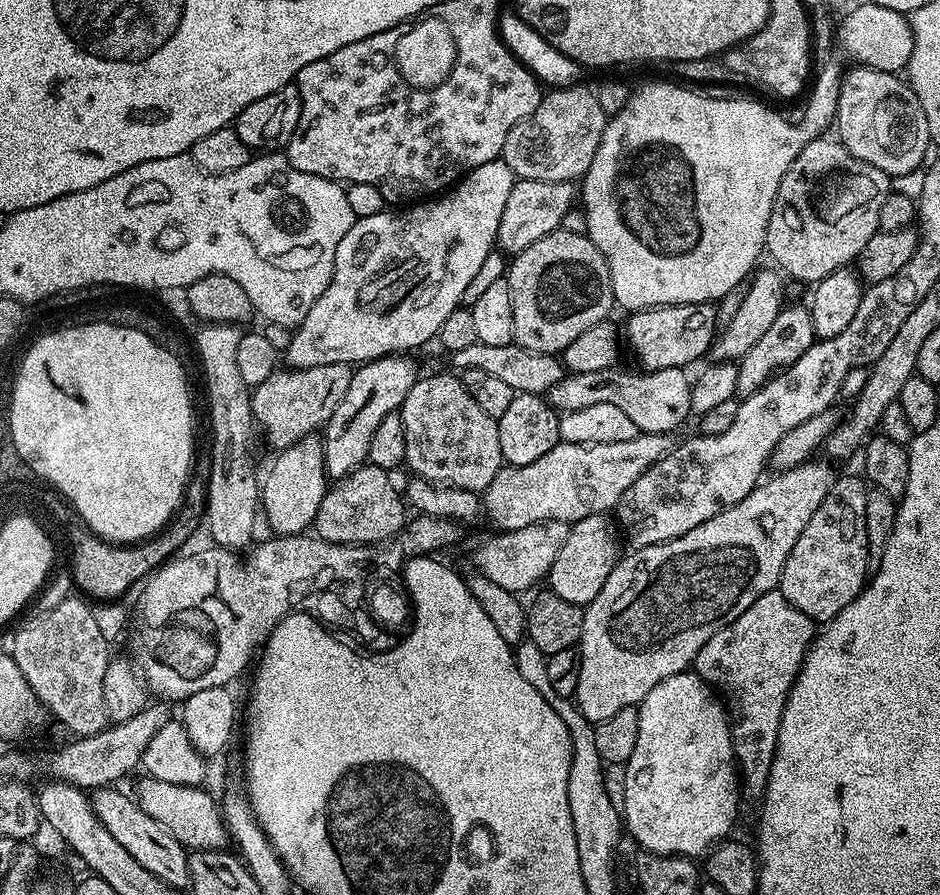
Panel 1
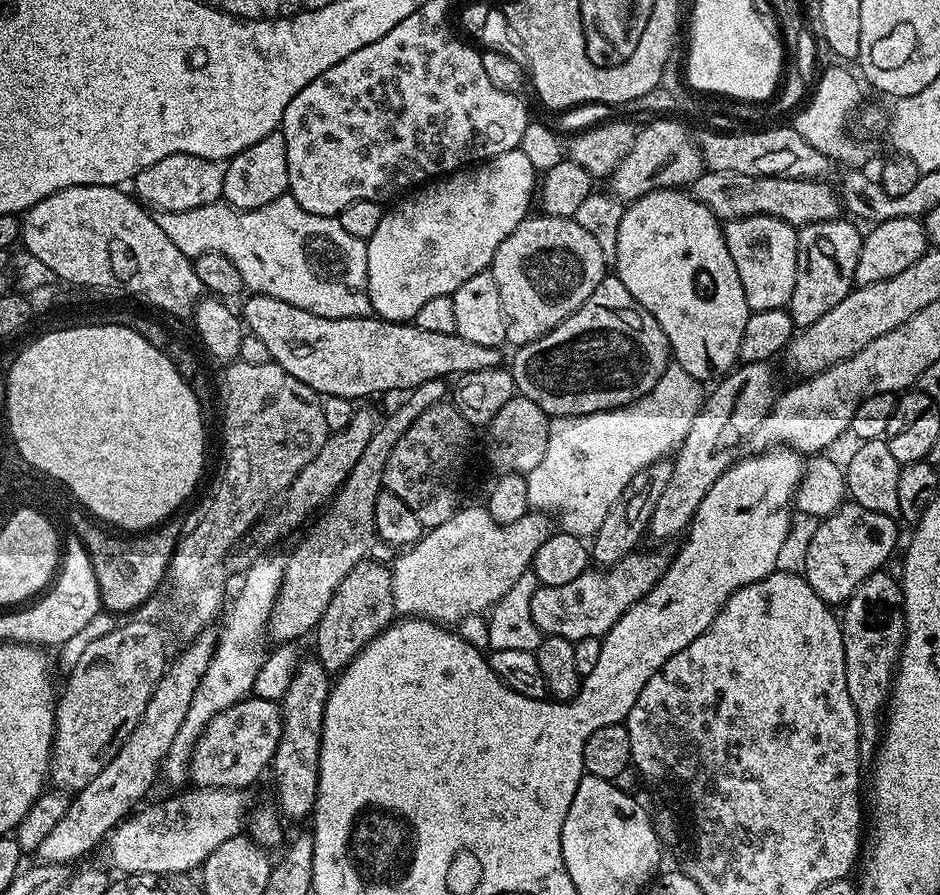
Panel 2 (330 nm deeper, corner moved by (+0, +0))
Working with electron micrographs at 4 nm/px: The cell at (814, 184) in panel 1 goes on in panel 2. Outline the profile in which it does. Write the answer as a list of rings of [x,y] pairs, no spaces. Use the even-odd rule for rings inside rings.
[[[705,171],[690,185],[690,195],[702,202],[722,222],[748,216],[772,216],[795,228],[835,219],[840,211],[837,193],[826,182],[778,176],[752,176],[732,171]]]

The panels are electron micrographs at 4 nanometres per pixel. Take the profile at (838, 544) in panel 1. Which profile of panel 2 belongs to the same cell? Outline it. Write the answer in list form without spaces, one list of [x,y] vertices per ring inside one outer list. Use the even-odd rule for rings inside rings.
[[[851,502],[843,503],[836,512],[821,519],[808,540],[802,569],[802,575],[814,594],[818,594],[818,598],[825,600],[829,606],[843,605],[862,581],[887,565],[884,563],[891,558],[900,540],[896,524],[891,516],[874,514],[874,510],[866,510],[866,506]]]

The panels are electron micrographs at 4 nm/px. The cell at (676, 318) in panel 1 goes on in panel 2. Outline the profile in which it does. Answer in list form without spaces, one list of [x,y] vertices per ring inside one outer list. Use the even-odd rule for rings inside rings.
[[[614,274],[605,275],[594,294],[554,330],[515,349],[510,371],[516,391],[539,406],[548,418],[612,412],[641,400],[654,390],[670,363],[662,326],[622,286]]]

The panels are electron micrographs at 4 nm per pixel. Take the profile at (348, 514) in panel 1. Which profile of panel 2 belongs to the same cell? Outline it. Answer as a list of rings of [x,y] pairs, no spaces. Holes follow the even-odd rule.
[[[365,558],[342,578],[338,590],[334,590],[334,598],[330,598],[330,606],[326,606],[326,614],[318,622],[314,639],[316,639],[315,659],[320,661],[329,674],[339,674],[345,666],[362,651],[362,649],[393,623],[397,615],[392,597],[392,569],[387,563],[380,563]]]

